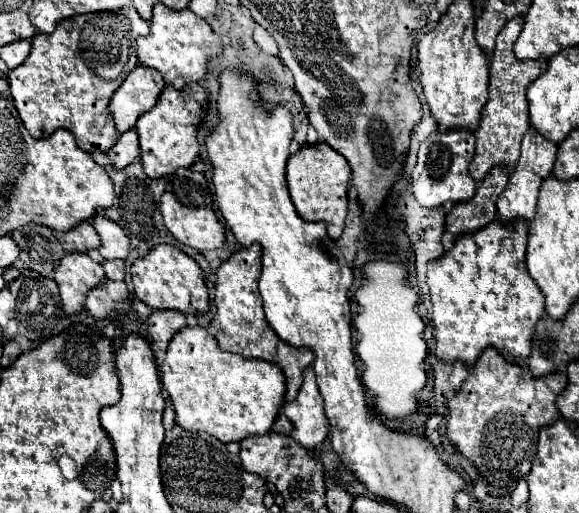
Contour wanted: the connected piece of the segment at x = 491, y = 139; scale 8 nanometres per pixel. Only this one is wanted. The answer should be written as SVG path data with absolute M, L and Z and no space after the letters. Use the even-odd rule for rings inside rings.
M520 16L512 18L504 26L504 30L500 30L496 40L496 50L490 56L490 100L482 110L480 126L474 132L476 154L470 162L470 176L474 180L484 180L494 166L516 164L520 156L520 142L530 128L526 90L528 90L528 84L534 82L546 70L546 60L516 60L512 46L518 40L522 24L524 24L524 18Z

